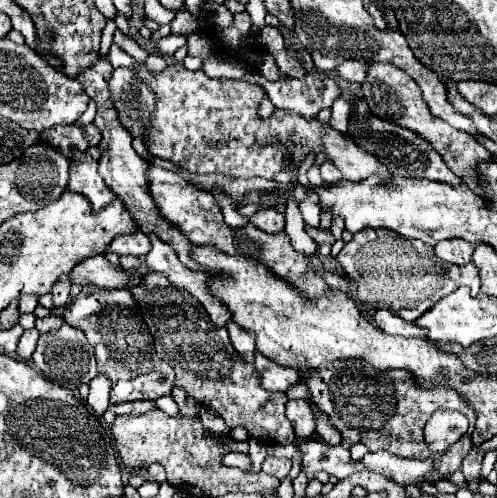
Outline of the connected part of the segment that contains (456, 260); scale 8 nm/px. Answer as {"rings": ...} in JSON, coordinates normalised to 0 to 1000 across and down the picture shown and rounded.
{"rings":[[[924,478],[891,482],[875,494],[879,518],[907,526],[907,530],[940,530],[948,518],[948,506],[952,506],[952,494],[940,490],[936,482],[924,482]]]}

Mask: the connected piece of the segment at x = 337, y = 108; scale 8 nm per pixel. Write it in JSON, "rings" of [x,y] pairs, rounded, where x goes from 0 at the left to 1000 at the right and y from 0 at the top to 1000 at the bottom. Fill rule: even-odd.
{"rings":[[[678,197],[668,215],[668,229],[662,249],[686,269],[698,271],[700,237],[706,221],[704,205],[692,197]]]}

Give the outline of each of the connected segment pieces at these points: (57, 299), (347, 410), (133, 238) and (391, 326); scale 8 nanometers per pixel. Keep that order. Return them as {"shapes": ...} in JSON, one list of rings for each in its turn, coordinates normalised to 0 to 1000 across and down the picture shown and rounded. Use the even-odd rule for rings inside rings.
{"shapes":[[[[123,554],[107,578],[103,578],[103,590],[107,590],[107,606],[115,618],[131,614],[135,602],[139,602],[139,578],[143,578],[143,566],[139,566],[139,554]]],[[[714,723],[642,739],[642,747],[618,755],[614,771],[622,775],[630,807],[666,839],[670,855],[686,867],[690,900],[702,900],[714,888],[730,888],[742,908],[783,904],[787,912],[807,920],[863,920],[875,940],[871,964],[899,960],[911,948],[928,944],[928,928],[948,904],[956,823],[903,779],[843,783],[835,779],[835,771],[827,771],[827,755],[819,755],[819,747],[755,747],[755,739],[738,739],[738,731],[714,731]],[[875,823],[924,823],[944,839],[940,871],[895,912],[867,908],[851,884],[851,859]]],[[[272,466],[272,470],[252,470],[252,474],[235,474],[231,482],[219,486],[215,506],[227,506],[235,514],[247,510],[264,510],[264,514],[292,514],[300,506],[300,482],[288,466]]],[[[771,618],[751,631],[751,647],[763,663],[771,663],[779,671],[803,671],[803,675],[815,675],[815,679],[831,679],[831,675],[855,679],[851,659],[843,659],[831,647],[819,647],[819,643],[803,639],[803,635],[787,631],[783,622],[771,622]]]]}

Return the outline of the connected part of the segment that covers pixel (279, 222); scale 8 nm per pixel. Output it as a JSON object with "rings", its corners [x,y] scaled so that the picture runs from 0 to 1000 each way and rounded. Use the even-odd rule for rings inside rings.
{"rings":[[[521,422],[501,442],[505,450],[513,450],[521,462],[537,470],[565,470],[573,462],[573,438],[565,426],[553,426],[553,422]]]}

